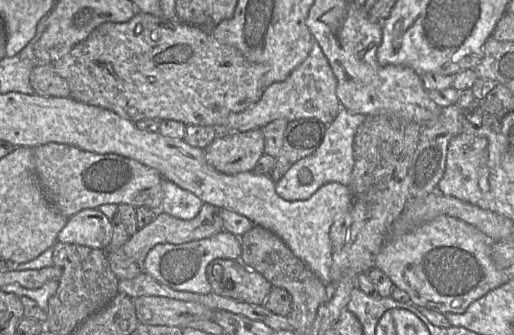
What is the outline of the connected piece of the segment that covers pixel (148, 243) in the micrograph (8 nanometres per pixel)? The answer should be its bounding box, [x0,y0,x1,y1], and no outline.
[107,203,223,279]

